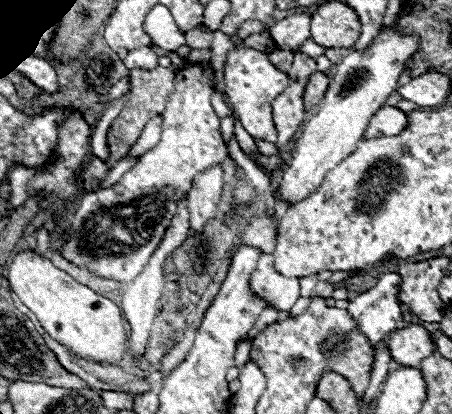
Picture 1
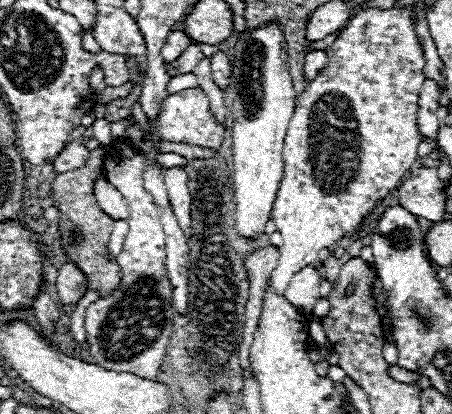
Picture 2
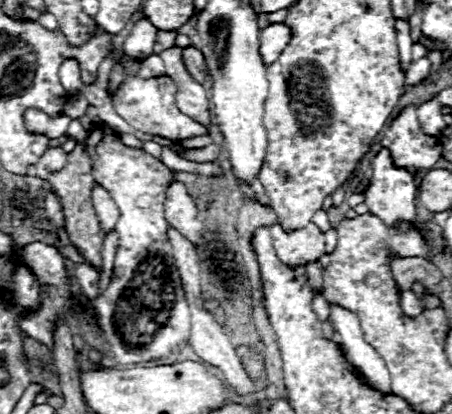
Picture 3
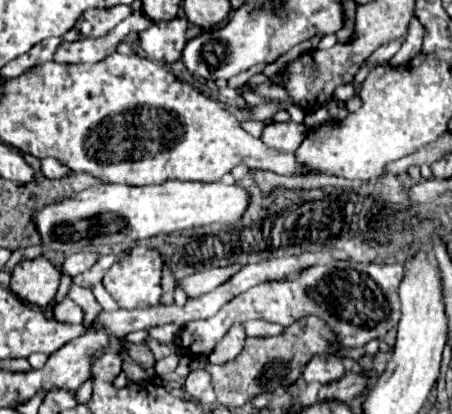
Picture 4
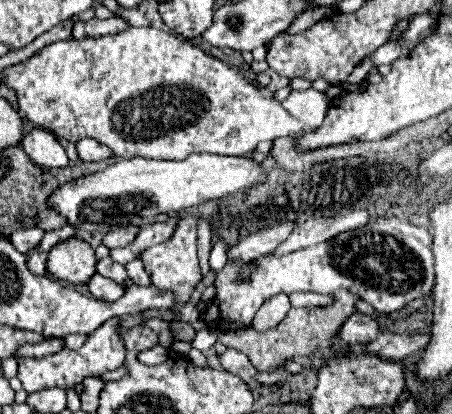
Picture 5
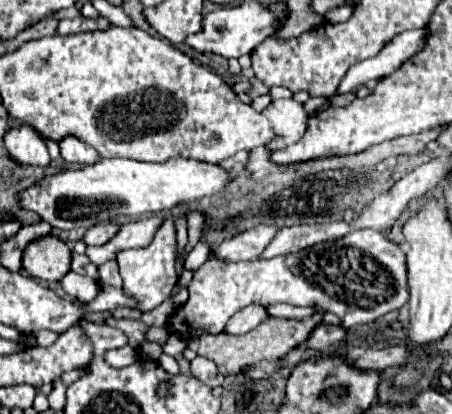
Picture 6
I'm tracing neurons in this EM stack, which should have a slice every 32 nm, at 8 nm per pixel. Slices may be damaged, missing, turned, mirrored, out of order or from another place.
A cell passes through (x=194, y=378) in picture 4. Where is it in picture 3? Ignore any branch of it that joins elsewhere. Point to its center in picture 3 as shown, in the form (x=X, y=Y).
(x=53, y=159)

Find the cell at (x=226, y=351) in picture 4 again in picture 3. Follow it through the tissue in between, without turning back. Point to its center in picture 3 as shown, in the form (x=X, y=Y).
(x=106, y=212)

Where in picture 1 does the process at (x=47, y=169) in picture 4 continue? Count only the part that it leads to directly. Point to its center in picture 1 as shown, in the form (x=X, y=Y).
(x=387, y=121)

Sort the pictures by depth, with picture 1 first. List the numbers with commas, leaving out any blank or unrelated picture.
1, 3, 6, 5, 2, 4

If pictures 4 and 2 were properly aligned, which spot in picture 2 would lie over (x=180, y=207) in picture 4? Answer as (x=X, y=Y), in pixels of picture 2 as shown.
(x=254, y=176)

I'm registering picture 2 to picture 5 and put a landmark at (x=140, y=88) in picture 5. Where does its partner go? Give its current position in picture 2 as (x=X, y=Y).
(x=361, y=129)

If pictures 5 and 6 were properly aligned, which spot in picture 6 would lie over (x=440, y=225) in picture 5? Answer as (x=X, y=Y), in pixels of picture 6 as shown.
(x=416, y=242)

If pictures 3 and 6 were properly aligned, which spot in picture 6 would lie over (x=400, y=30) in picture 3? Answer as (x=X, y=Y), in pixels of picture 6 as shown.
(x=65, y=27)

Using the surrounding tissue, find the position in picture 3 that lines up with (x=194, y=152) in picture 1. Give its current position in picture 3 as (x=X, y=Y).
(x=150, y=194)

